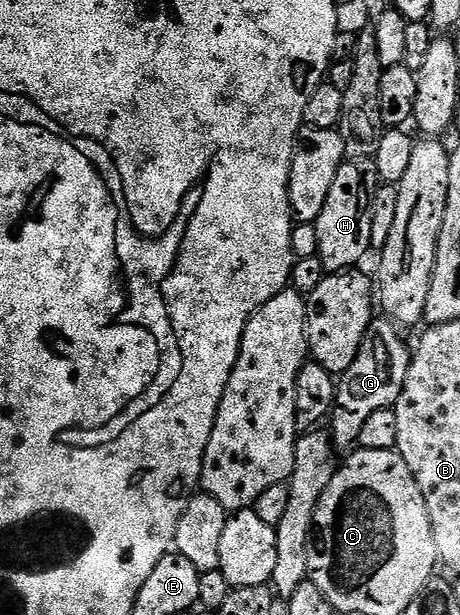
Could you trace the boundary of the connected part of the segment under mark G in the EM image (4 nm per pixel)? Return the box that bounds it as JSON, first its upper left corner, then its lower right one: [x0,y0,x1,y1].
[328,328,412,449]

